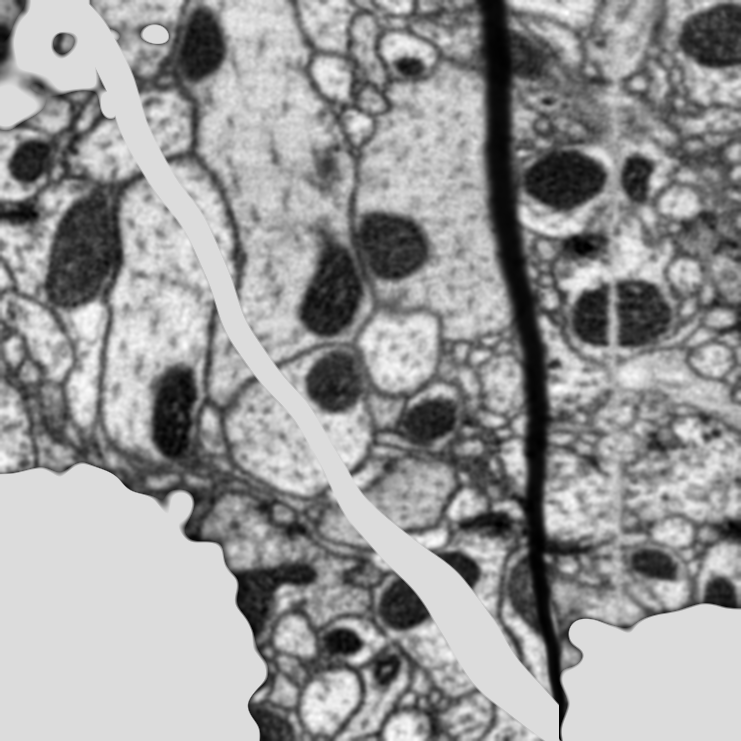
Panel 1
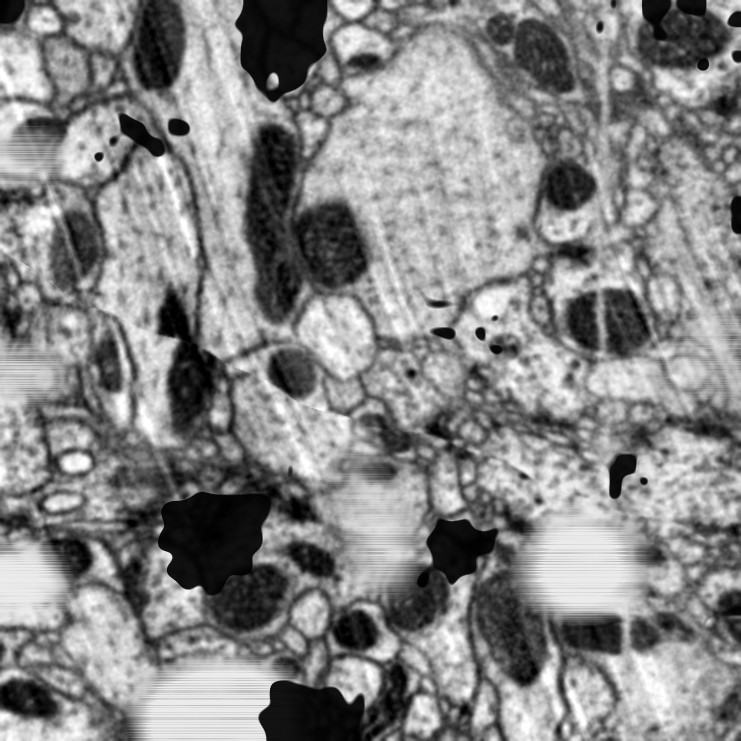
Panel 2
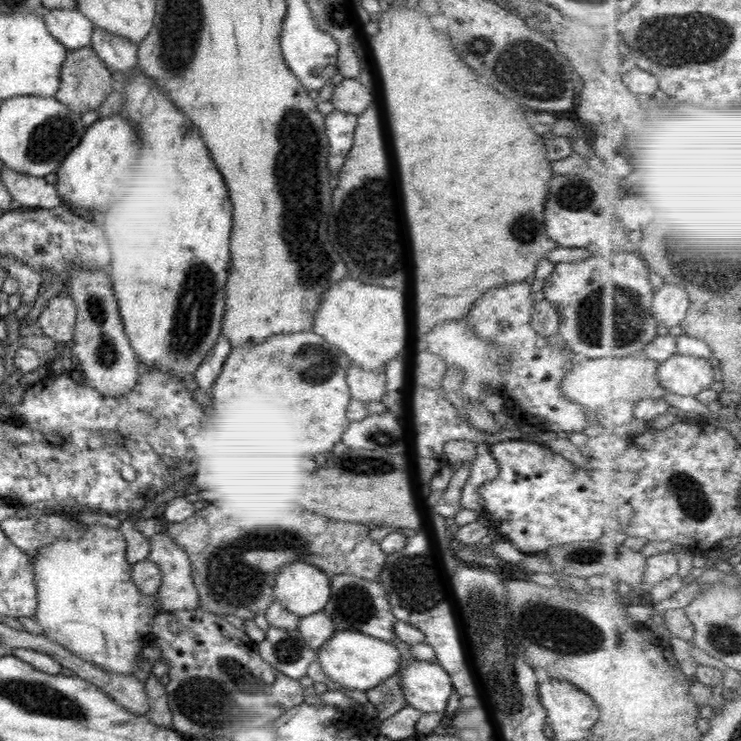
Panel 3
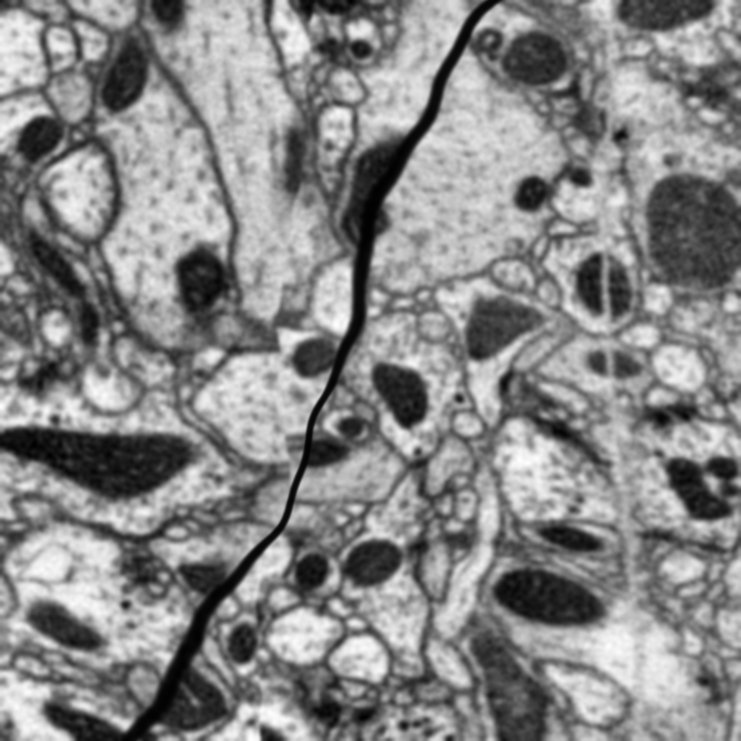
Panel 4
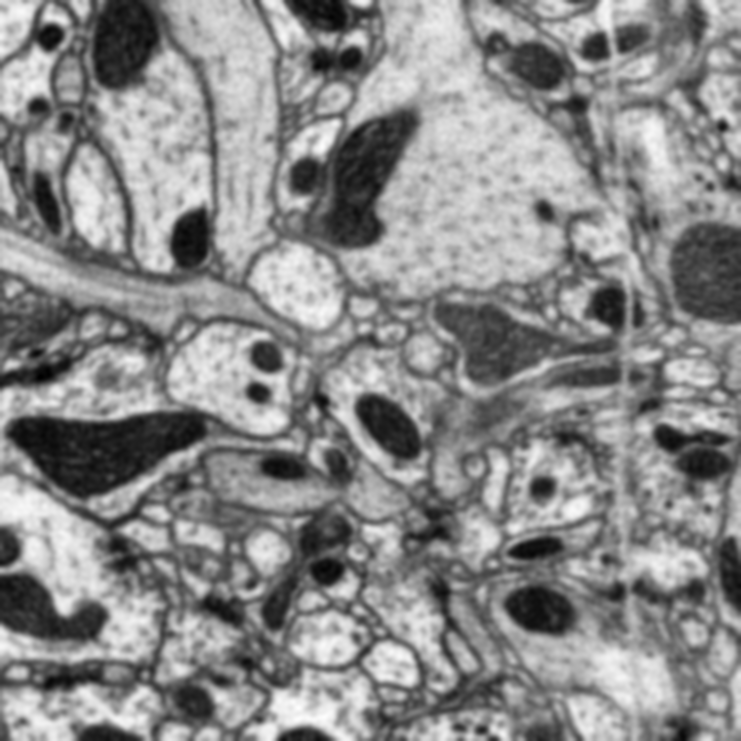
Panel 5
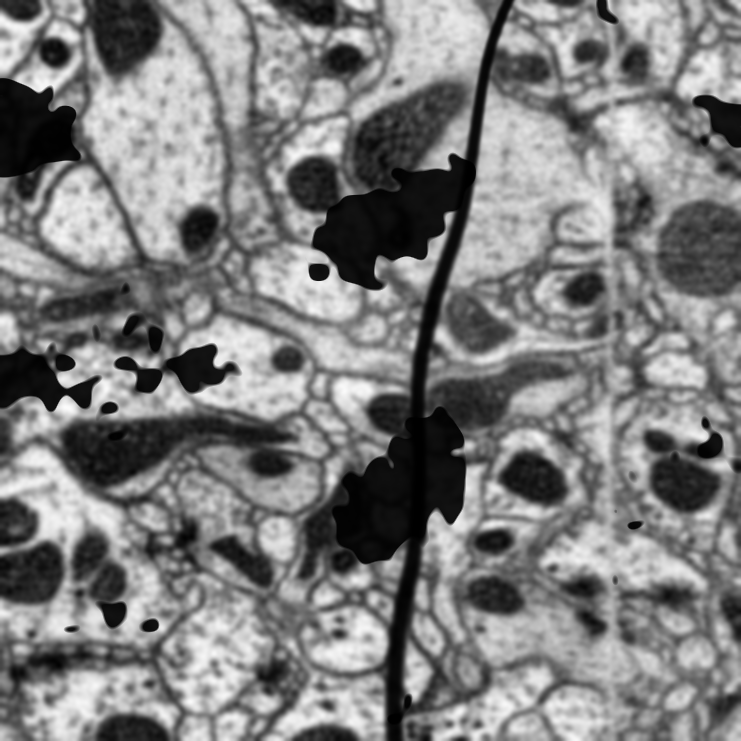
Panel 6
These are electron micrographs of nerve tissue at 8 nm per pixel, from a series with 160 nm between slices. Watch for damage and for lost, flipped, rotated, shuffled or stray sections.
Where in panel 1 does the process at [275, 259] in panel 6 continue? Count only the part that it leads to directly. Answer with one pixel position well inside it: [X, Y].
[402, 350]

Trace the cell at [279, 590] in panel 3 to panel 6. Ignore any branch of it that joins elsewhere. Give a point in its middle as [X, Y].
[276, 535]

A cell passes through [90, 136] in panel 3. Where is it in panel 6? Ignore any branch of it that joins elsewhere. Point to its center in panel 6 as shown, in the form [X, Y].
[81, 224]

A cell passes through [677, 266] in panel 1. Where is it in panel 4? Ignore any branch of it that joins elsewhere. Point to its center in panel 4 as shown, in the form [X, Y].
[659, 299]

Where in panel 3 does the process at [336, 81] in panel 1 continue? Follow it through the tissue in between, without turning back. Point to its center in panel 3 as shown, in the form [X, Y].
[310, 53]

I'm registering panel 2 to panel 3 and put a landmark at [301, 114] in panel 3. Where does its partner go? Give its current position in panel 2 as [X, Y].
[271, 115]

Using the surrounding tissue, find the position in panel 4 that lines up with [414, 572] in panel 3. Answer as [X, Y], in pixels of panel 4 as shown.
[371, 556]

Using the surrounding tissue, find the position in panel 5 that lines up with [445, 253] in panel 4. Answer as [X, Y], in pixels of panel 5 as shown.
[446, 270]

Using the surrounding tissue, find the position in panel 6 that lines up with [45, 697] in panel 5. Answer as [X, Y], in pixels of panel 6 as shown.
[53, 679]

